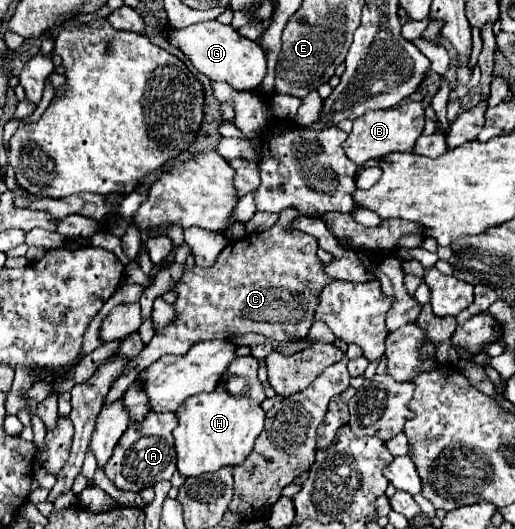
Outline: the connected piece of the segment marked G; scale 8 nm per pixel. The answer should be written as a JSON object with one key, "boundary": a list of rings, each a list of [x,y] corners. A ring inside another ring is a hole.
{"boundary":[[[204,21],[180,31],[168,29],[168,37],[176,47],[184,51],[192,65],[212,81],[224,81],[238,91],[254,91],[266,77],[264,49],[256,41],[242,37],[232,25],[222,25],[220,21]]]}

